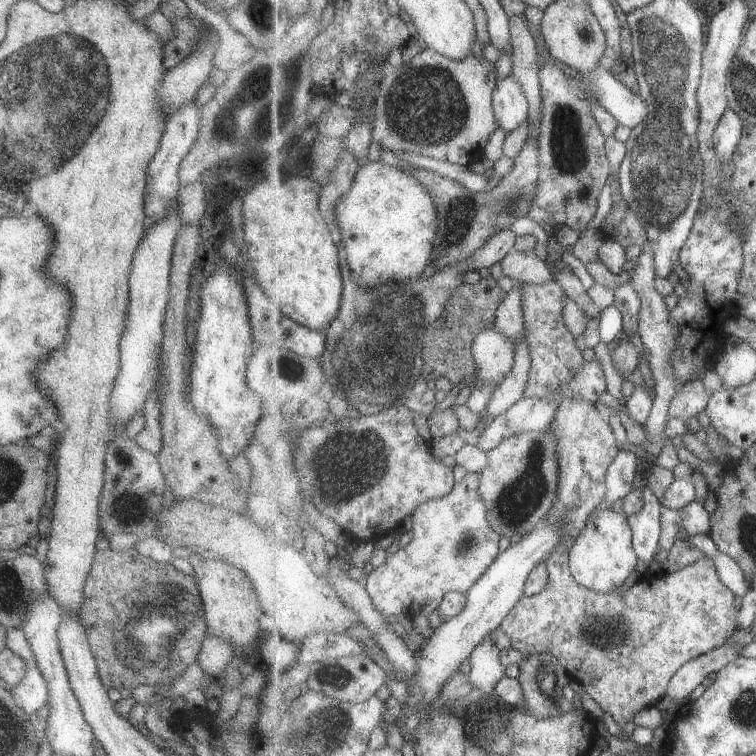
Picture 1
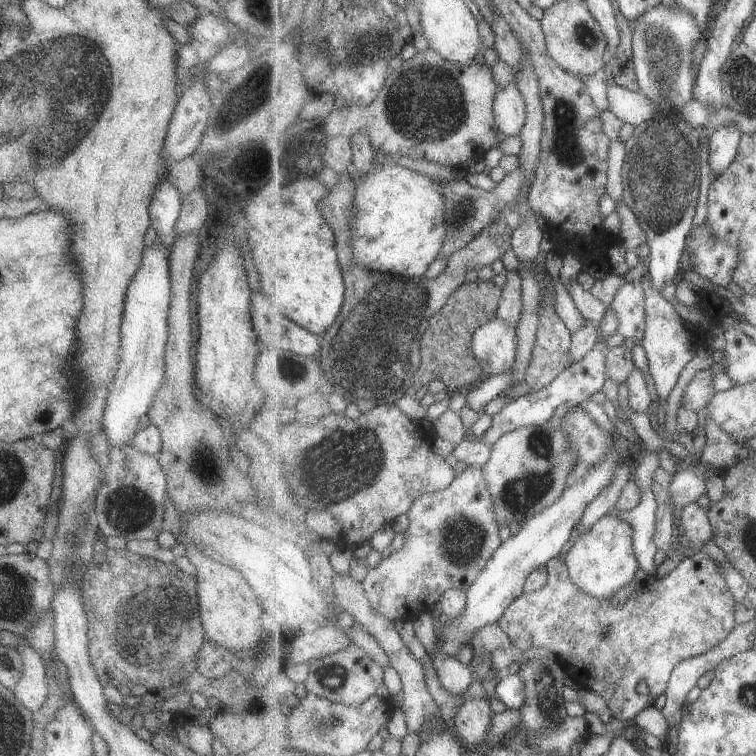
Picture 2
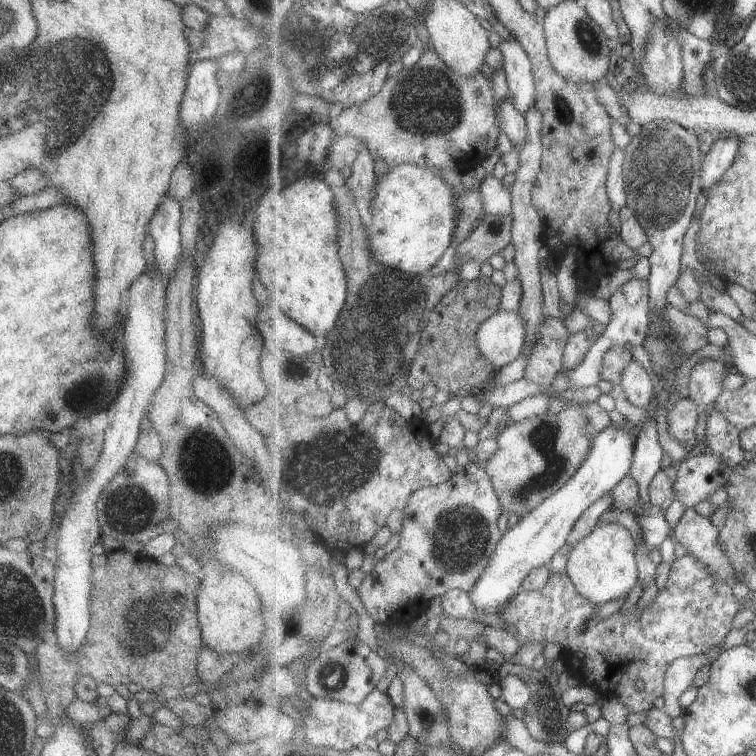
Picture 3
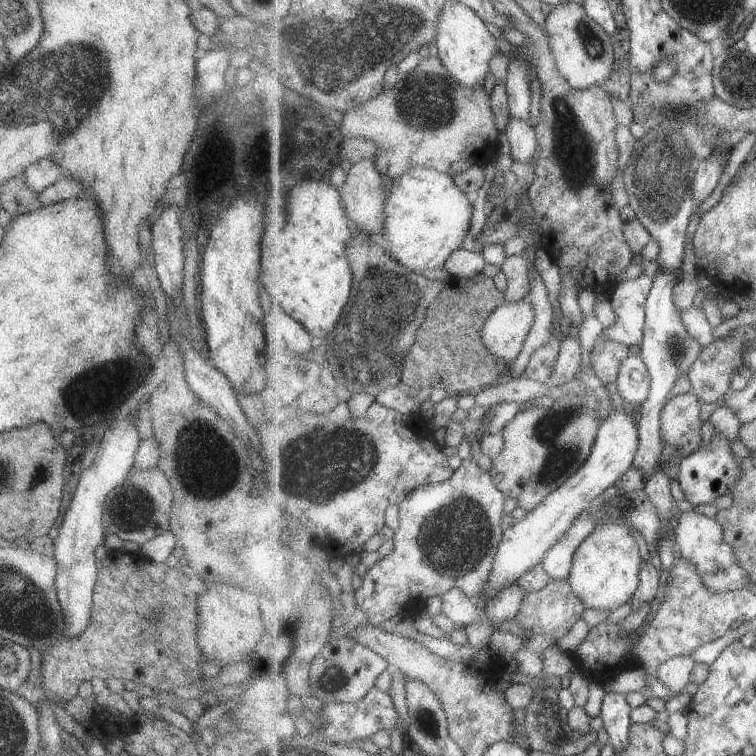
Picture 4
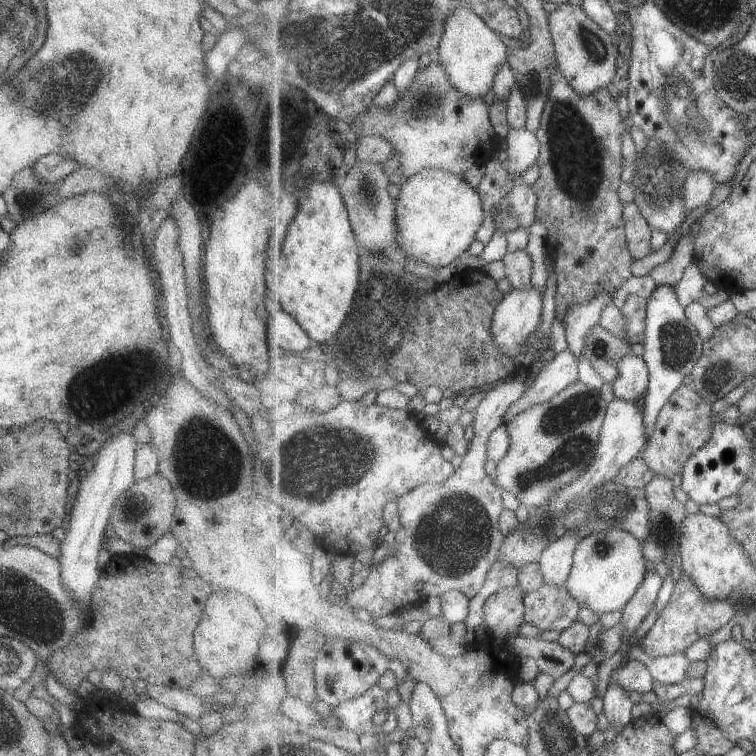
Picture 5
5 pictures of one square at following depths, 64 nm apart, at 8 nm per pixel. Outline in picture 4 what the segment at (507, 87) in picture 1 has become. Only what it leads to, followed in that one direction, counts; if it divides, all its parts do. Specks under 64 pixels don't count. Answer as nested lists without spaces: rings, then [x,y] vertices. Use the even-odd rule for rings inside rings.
[[[510,116],[504,133],[510,142],[511,158],[517,163],[531,163],[539,152],[535,128],[528,122]]]

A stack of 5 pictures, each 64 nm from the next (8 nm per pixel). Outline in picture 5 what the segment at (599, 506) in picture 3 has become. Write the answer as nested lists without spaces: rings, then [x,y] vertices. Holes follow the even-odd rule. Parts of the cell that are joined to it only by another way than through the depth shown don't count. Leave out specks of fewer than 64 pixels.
[[[571,528],[566,534],[550,543],[543,551],[540,564],[546,584],[563,586],[568,581],[574,565],[574,554],[581,538],[577,536],[577,528]]]

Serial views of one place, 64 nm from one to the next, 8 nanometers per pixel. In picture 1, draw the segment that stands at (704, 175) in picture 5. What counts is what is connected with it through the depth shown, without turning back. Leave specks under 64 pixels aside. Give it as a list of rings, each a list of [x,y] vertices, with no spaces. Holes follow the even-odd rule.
[[[729,108],[727,112],[724,112],[714,134],[717,158],[721,162],[727,162],[734,155],[737,146],[739,146],[739,140],[743,136],[745,124],[746,122],[733,108]]]

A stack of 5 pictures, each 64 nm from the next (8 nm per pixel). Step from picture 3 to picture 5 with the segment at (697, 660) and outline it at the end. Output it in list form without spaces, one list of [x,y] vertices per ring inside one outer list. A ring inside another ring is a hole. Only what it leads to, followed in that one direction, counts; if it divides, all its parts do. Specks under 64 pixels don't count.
[[[686,653],[650,657],[645,660],[652,680],[667,686],[683,682],[687,678],[687,668],[691,662]]]

